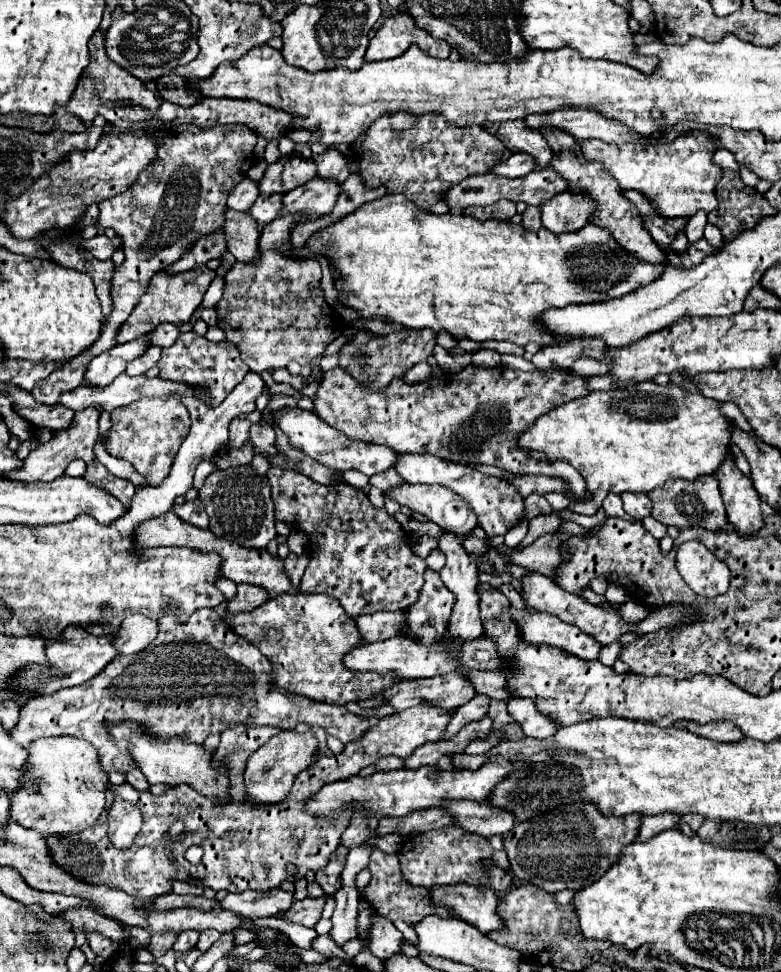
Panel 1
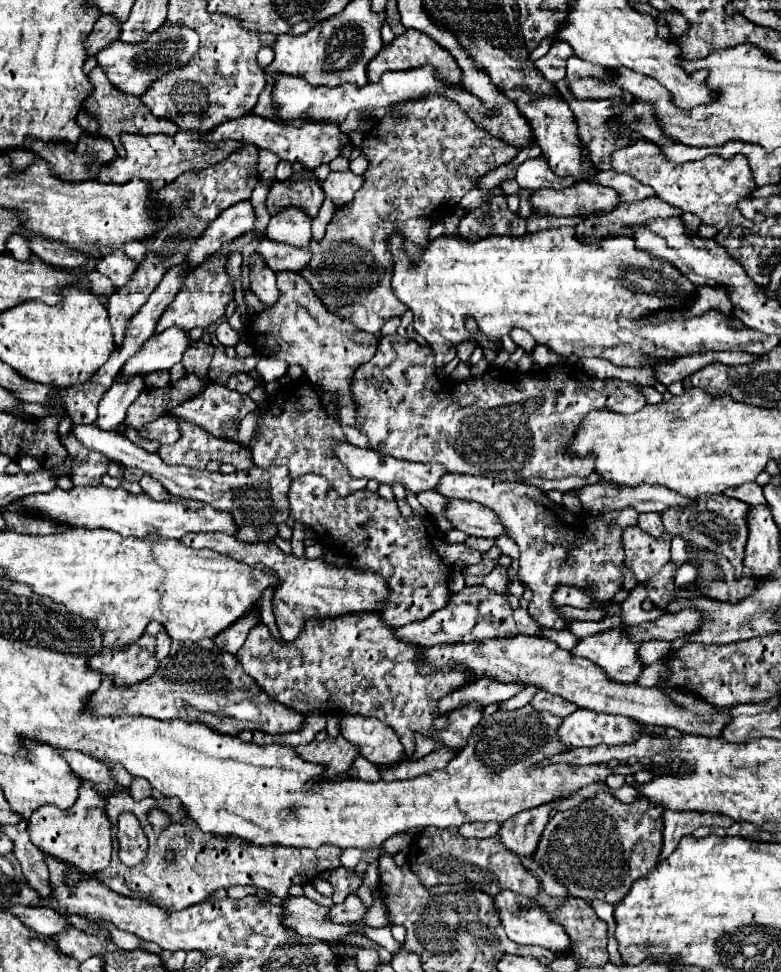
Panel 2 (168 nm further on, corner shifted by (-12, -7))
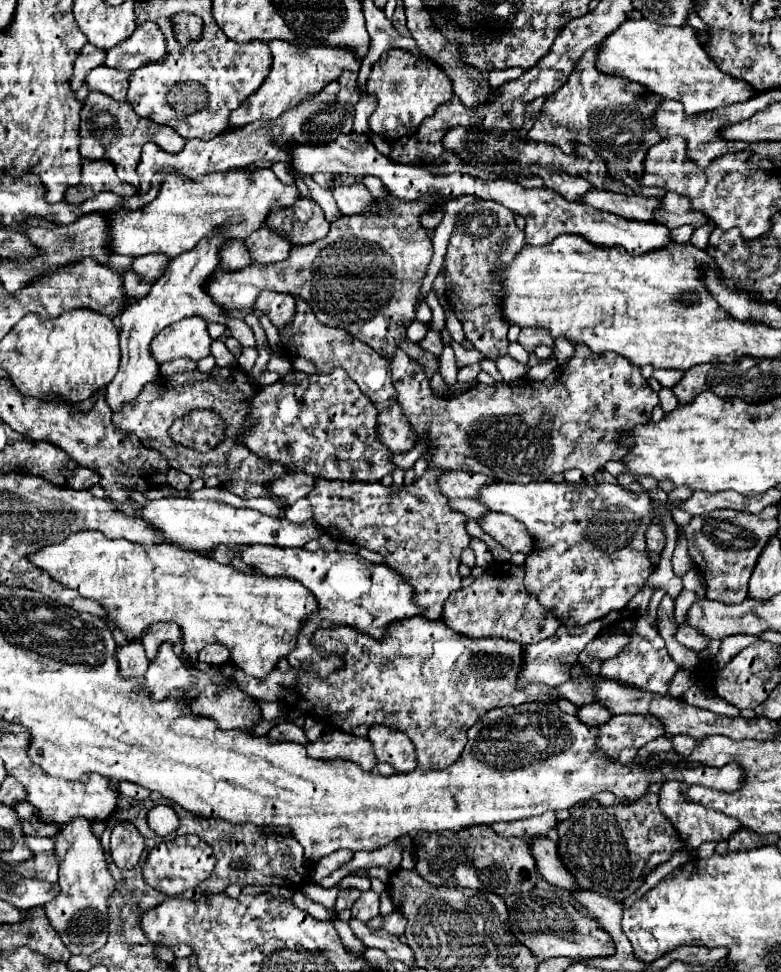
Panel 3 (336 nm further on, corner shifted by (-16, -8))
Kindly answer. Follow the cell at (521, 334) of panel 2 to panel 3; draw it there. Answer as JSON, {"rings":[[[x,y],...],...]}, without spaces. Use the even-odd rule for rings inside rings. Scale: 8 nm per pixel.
{"rings":[[[522,328],[518,344],[524,346],[528,352],[532,352],[538,344],[552,346],[554,340],[552,340],[552,336],[548,336],[548,332],[540,332],[540,328]]]}

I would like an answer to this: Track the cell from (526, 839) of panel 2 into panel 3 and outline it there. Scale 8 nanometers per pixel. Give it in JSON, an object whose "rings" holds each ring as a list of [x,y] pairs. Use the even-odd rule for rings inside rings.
{"rings":[[[536,838],[530,844],[530,848],[542,878],[546,878],[552,886],[560,890],[576,890],[576,892],[582,890],[576,884],[576,878],[564,868],[564,862],[560,860],[560,854],[558,854],[558,846],[550,838]]]}

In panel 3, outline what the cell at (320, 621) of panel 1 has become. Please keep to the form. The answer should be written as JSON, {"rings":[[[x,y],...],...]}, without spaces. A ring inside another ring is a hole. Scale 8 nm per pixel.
{"rings":[[[414,616],[402,622],[396,622],[388,628],[388,634],[384,640],[374,640],[366,634],[356,632],[354,628],[324,628],[318,630],[312,636],[312,644],[324,648],[326,652],[340,652],[344,658],[344,668],[330,678],[318,682],[316,690],[306,690],[306,696],[300,694],[300,690],[280,690],[274,694],[274,690],[268,690],[264,682],[246,676],[240,668],[236,668],[234,680],[242,692],[256,700],[272,702],[272,700],[284,700],[290,706],[302,710],[306,716],[318,716],[324,724],[330,728],[338,728],[344,732],[352,732],[360,724],[384,724],[388,728],[396,728],[404,732],[416,746],[418,766],[424,770],[434,768],[448,768],[452,766],[468,738],[468,728],[478,722],[488,710],[496,706],[518,706],[524,702],[556,702],[562,696],[554,688],[544,688],[542,684],[528,684],[530,688],[518,690],[516,680],[520,678],[520,664],[524,664],[524,648],[512,640],[504,638],[466,638],[464,634],[454,632],[448,628],[442,620],[428,620],[422,616]]]}

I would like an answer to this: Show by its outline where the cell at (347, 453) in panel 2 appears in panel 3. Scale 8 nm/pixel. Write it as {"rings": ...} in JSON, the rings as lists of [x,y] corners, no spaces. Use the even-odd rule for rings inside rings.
{"rings":[[[452,470],[440,476],[438,486],[448,498],[474,498],[476,500],[476,492],[480,492],[484,484],[492,484],[492,482],[496,480],[492,480],[490,476]]]}

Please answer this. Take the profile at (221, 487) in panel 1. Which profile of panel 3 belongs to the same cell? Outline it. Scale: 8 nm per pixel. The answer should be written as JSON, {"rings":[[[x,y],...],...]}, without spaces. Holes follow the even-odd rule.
{"rings":[[[290,472],[288,476],[274,480],[268,484],[272,496],[284,498],[290,504],[294,504],[296,500],[308,496],[308,492],[312,490],[312,484],[316,484],[316,476],[308,476],[306,472]]]}

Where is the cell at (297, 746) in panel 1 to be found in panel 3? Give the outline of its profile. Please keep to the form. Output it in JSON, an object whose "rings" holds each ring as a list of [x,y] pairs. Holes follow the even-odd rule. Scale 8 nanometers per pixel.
{"rings":[[[340,730],[324,732],[316,742],[308,744],[306,748],[308,756],[318,760],[352,760],[358,762],[364,770],[372,770],[376,766],[376,756],[370,740]]]}

